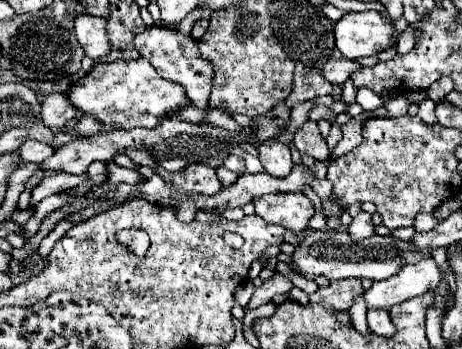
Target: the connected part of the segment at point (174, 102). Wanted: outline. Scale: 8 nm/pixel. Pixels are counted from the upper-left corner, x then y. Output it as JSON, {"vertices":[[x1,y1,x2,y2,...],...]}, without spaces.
{"vertices":[[143,57,131,61,97,63,69,89,69,99,81,113,95,115,105,127,111,129,155,127,163,119,167,119,171,111,193,105,187,99,185,87,159,77,155,67]]}

